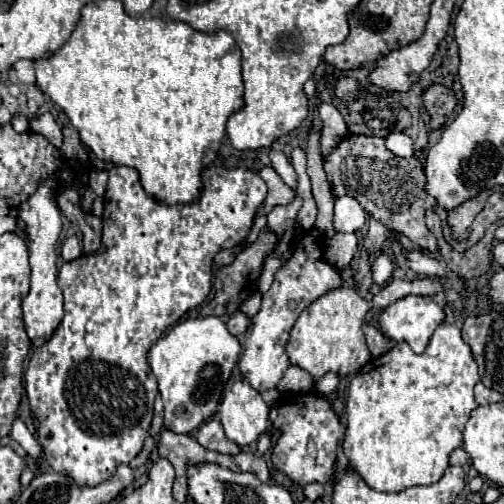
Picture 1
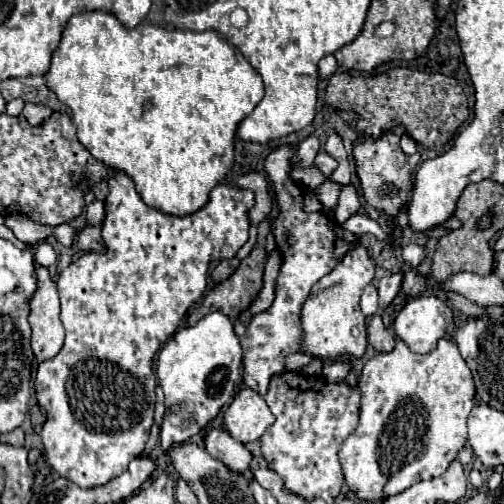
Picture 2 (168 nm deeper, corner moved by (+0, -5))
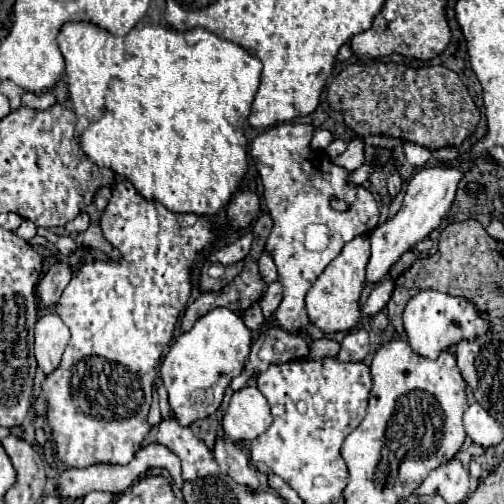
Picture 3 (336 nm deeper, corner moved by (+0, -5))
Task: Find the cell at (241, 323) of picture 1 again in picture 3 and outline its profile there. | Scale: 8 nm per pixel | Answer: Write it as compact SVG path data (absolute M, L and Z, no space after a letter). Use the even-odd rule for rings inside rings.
M255 303L253 307L249 307L249 311L243 313L243 321L245 321L245 325L247 325L253 333L257 333L257 331L261 329L261 325L265 323L265 317L263 317L263 313L261 313L259 303Z

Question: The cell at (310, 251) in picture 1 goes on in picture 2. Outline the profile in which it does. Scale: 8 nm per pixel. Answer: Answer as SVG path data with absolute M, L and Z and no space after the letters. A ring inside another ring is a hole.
M279 147L265 159L265 171L271 177L277 193L277 203L281 207L277 219L273 221L273 233L277 239L279 253L283 257L281 271L277 277L275 287L275 301L273 305L255 315L241 337L243 347L243 381L247 387L255 389L259 395L269 391L269 383L273 375L281 375L285 371L285 355L299 351L301 345L301 321L299 321L299 307L303 307L305 299L311 293L311 287L331 273L339 263L339 257L345 255L359 243L359 237L345 229L337 229L335 221L329 219L325 213L305 213L301 211L303 205L303 185L289 179L289 159L293 155L293 147ZM335 227L335 231L331 229ZM339 253L339 257L337 257Z

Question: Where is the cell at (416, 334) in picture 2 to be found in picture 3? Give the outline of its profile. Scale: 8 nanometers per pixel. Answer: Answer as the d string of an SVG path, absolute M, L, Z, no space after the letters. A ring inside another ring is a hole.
M435 289L419 291L407 303L403 311L403 325L411 349L427 359L437 359L443 349L457 345L461 339L477 339L477 335L485 335L485 331L491 329L491 325L481 317L481 311L477 311L473 301L465 297L453 297Z

